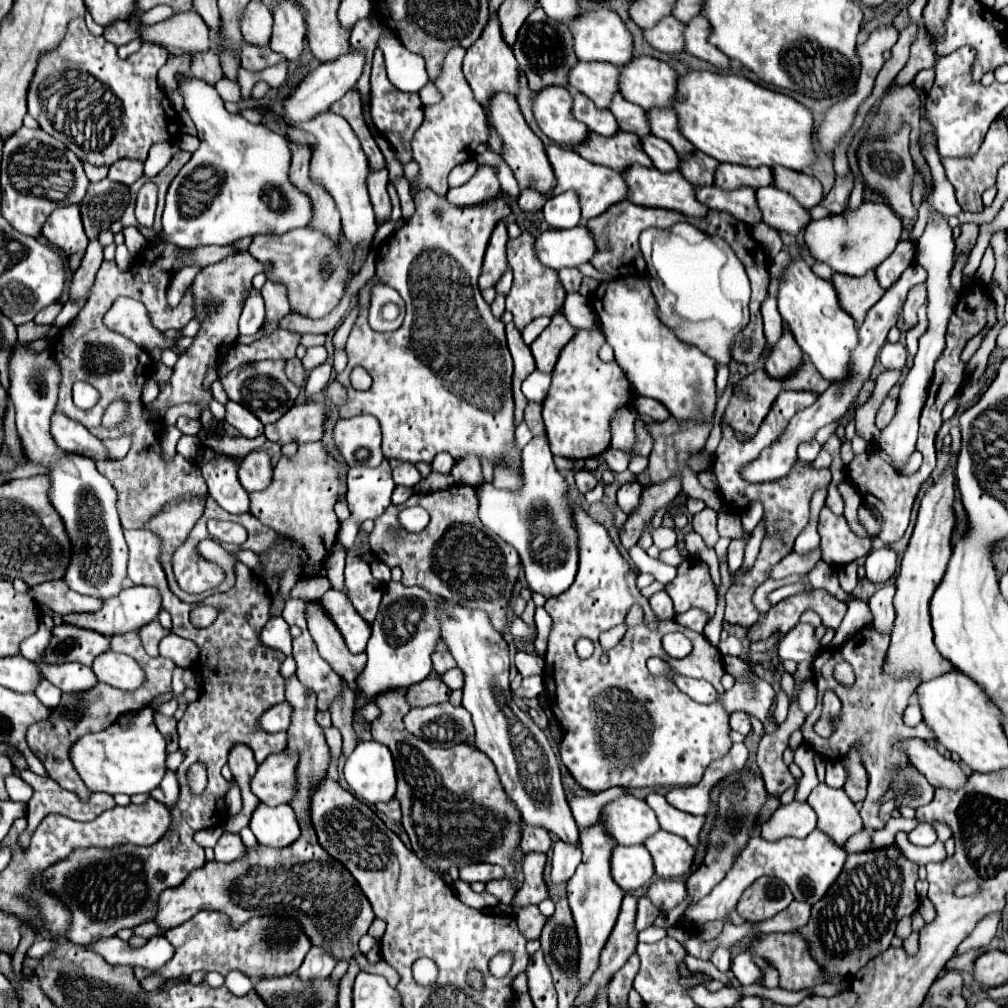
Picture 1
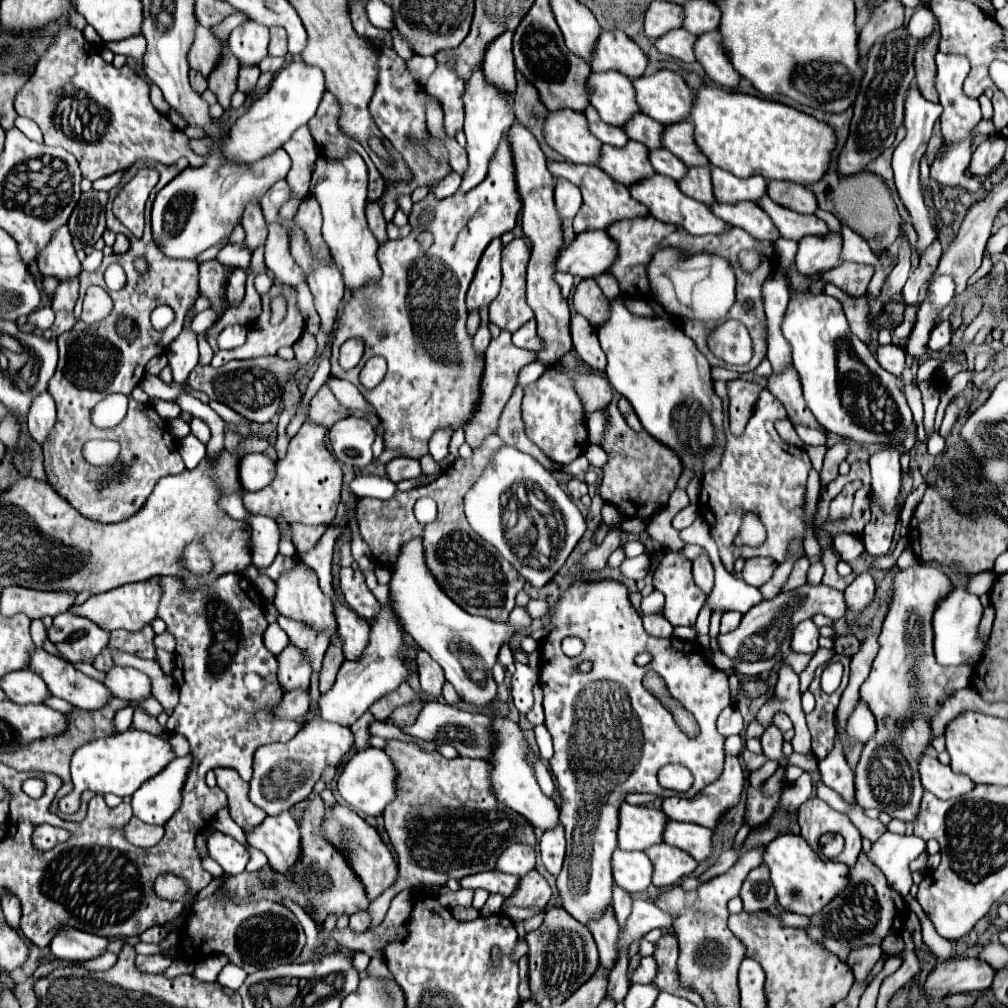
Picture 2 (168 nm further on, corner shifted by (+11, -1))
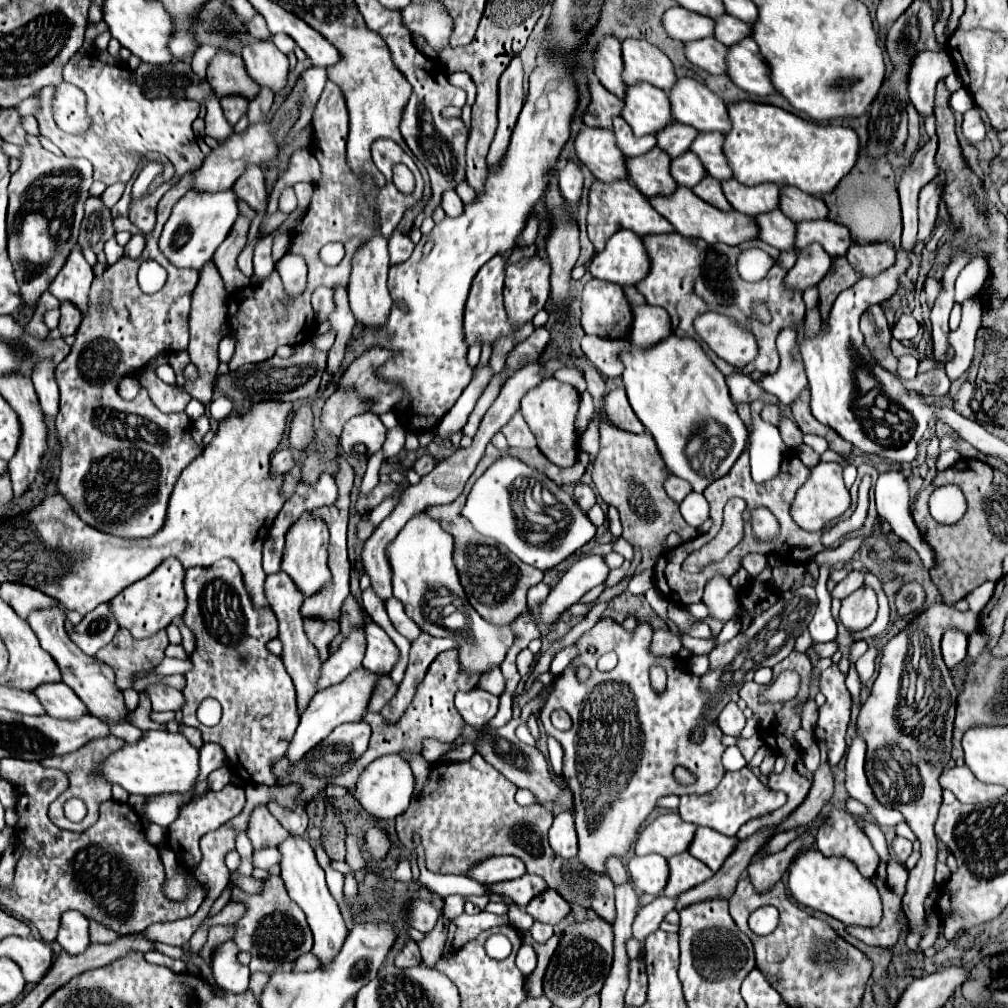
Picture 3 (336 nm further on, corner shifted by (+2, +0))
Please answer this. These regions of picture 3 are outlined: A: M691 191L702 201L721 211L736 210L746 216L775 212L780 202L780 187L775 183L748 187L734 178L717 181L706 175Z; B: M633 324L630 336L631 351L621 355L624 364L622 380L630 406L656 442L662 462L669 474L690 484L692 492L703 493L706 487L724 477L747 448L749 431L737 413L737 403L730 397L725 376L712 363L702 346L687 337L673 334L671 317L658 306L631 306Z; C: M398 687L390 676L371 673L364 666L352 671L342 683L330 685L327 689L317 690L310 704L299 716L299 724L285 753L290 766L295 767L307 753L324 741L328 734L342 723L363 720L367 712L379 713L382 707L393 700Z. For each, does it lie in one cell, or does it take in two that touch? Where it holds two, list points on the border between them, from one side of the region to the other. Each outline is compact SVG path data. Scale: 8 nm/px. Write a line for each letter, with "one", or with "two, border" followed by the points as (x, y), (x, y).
A: two, border (721, 181), (720, 185), (723, 194), (733, 209)
B: two, border (673, 334), (645, 349), (632, 347)
C: two, border (380, 675), (370, 694), (366, 708), (367, 711)

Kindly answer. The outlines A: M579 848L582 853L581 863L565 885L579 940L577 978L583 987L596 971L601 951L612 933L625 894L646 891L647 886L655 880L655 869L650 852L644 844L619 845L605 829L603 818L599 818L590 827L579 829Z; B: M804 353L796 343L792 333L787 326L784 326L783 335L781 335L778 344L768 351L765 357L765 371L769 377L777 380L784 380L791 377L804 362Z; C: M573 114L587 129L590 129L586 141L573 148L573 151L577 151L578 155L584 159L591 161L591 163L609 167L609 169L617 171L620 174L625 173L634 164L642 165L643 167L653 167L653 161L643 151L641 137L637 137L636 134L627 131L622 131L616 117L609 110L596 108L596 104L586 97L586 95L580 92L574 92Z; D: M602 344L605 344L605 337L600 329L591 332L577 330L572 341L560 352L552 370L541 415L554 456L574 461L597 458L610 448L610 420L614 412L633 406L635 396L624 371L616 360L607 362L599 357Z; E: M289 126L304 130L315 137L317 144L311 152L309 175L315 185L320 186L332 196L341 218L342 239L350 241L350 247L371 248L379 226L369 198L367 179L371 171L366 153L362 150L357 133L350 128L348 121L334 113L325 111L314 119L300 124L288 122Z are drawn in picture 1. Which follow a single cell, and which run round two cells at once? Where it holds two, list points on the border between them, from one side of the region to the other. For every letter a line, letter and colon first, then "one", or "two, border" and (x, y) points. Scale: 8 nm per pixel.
A: two, border (618, 843), (612, 849), (610, 855), (610, 871), (613, 880), (625, 893)
B: one
C: two, border (620, 130), (611, 136), (590, 132)
D: one
E: one

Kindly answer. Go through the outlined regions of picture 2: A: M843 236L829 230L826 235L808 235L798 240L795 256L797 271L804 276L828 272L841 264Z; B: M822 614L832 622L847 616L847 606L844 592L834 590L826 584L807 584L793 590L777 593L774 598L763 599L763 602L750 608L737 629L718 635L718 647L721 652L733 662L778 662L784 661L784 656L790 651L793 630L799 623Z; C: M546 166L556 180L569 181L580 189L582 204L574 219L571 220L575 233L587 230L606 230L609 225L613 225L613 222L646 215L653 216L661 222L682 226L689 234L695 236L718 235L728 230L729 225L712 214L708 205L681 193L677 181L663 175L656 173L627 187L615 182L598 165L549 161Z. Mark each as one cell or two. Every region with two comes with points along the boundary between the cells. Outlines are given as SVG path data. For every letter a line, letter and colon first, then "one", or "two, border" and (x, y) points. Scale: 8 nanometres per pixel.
A: one
B: one
C: two, border (629, 187), (630, 194), (646, 208), (648, 214)

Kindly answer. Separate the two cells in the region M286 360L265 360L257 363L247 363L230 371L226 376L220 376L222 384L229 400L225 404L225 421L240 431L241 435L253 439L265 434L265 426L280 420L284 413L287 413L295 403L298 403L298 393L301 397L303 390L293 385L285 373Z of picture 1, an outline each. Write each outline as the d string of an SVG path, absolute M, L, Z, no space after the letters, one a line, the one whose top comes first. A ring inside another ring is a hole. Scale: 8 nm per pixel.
M265 360L257 363L247 363L230 371L226 376L220 376L228 401L235 401L252 411L264 426L280 420L295 403L298 403L298 393L301 397L303 390L293 385L285 373L286 360Z
M227 401L225 404L225 421L249 439L265 434L265 426L260 419L252 411L248 411L246 407L235 401Z

